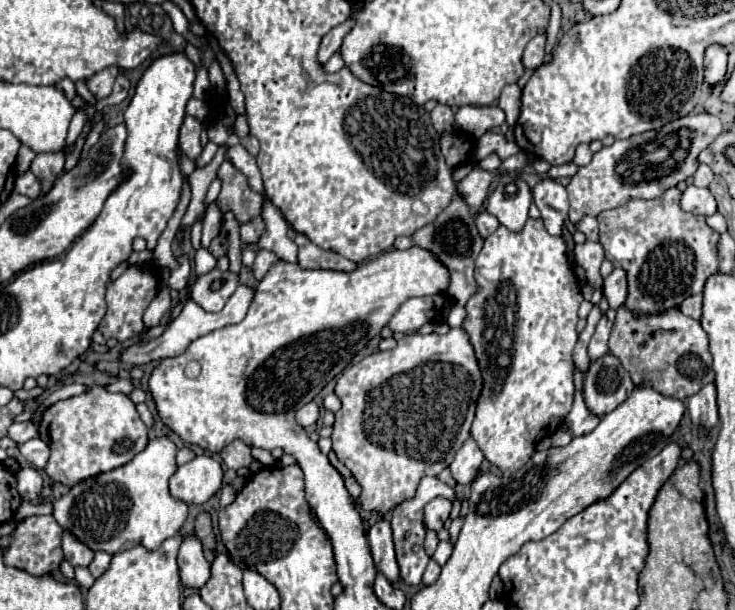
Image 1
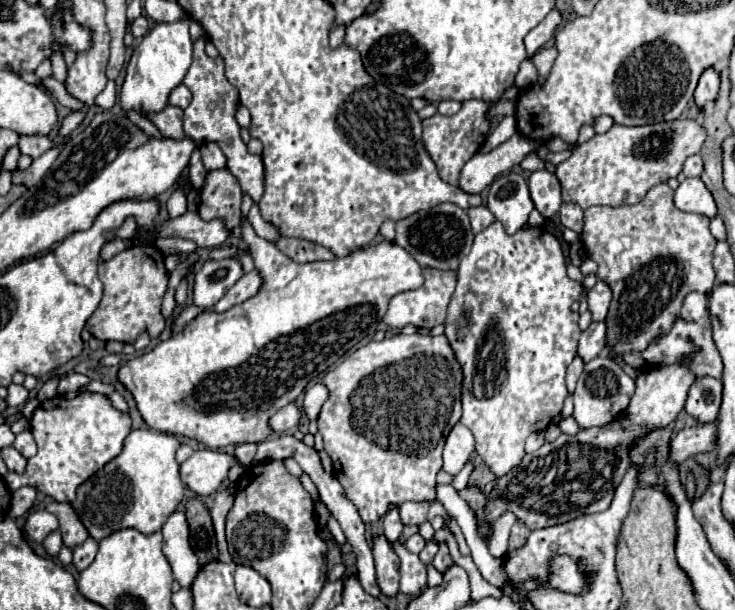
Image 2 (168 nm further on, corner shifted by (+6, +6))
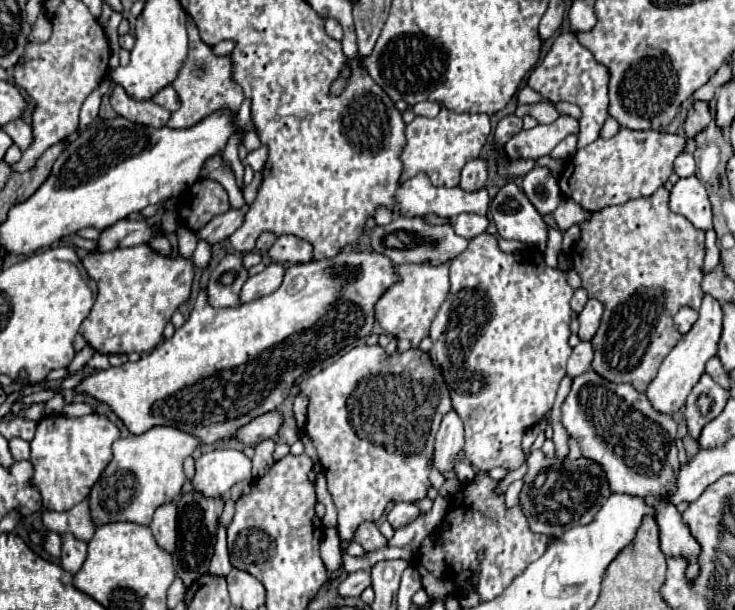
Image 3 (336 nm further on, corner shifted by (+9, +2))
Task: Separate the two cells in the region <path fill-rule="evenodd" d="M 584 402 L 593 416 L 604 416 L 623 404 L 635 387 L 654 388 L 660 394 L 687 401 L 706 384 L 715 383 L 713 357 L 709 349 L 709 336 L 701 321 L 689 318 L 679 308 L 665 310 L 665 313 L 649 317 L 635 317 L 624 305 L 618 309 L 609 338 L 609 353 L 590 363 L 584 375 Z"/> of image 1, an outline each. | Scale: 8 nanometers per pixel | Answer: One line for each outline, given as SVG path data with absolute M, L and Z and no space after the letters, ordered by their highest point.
M622 305L613 322L609 353L628 370L635 387L654 388L660 394L685 402L706 384L715 383L709 336L701 321L682 314L679 308L649 317L635 317Z
M612 353L591 362L583 379L584 402L593 416L616 410L635 389L630 373Z

